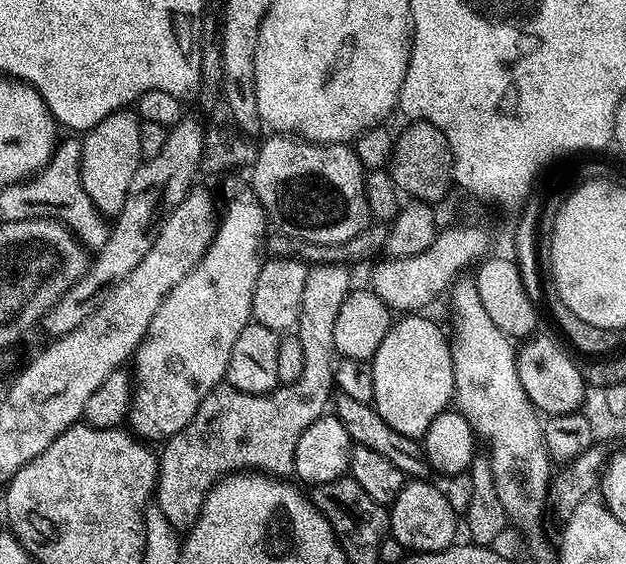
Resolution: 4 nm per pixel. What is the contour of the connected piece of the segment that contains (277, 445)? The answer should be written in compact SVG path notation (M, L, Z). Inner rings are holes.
M313 265L308 270L302 290L302 311L294 330L294 335L302 343L304 366L302 375L298 375L294 383L279 384L269 393L243 393L227 383L215 385L202 399L198 411L194 411L194 419L190 419L182 431L163 442L161 449L164 450L158 453L154 501L176 530L187 531L192 528L204 506L204 497L222 477L235 471L259 471L269 475L288 475L293 472L294 451L298 447L298 439L302 439L302 431L306 431L306 427L310 427L310 423L319 417L325 416L327 409L324 408L327 405L329 408L334 397L338 360L334 347L334 322L338 319L338 310L342 308L346 295L354 285L348 273L351 272L346 265Z

